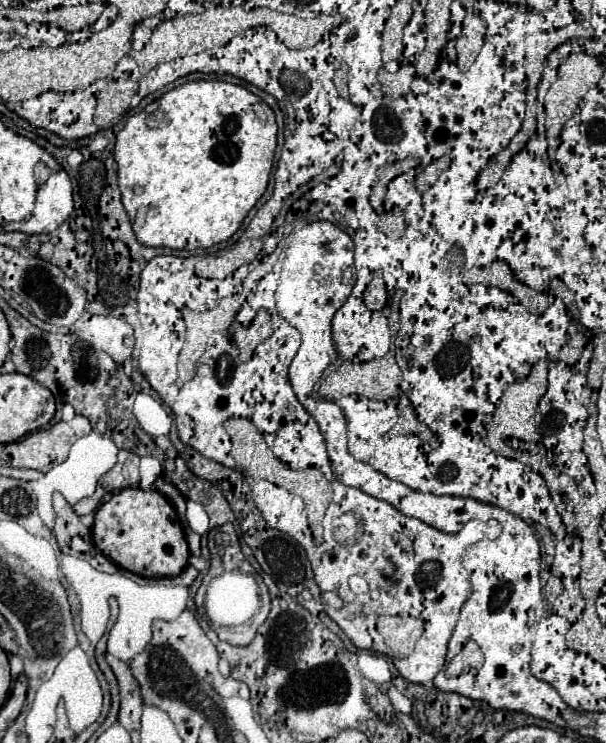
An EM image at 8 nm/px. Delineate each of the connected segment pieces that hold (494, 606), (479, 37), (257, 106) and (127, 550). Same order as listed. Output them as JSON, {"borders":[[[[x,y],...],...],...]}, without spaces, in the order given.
{"borders":[[[[525,533],[525,537],[513,537],[513,545],[505,545],[489,565],[473,565],[473,569],[485,569],[485,581],[481,581],[481,573],[473,577],[473,593],[461,609],[459,623],[449,641],[447,661],[433,679],[433,685],[441,691],[441,677],[457,677],[453,693],[485,701],[493,709],[515,709],[565,727],[567,723],[561,719],[561,711],[567,707],[565,701],[549,683],[535,679],[529,669],[531,635],[527,611],[541,599],[539,563],[539,541],[533,533]]],[[[467,11],[467,17],[463,21],[463,33],[457,39],[457,59],[461,67],[465,65],[469,67],[475,61],[483,45],[483,35],[485,35],[485,21],[477,13]]],[[[187,81],[165,95],[161,95],[155,101],[163,101],[163,115],[157,103],[147,105],[141,113],[135,113],[127,119],[125,127],[117,133],[115,141],[115,161],[117,161],[117,173],[119,173],[119,189],[123,195],[123,205],[125,211],[129,213],[133,231],[139,239],[139,243],[149,245],[149,247],[169,247],[169,249],[199,249],[199,247],[211,247],[221,241],[227,241],[243,223],[247,213],[255,207],[255,203],[261,199],[261,195],[267,189],[271,176],[271,169],[274,166],[275,147],[277,147],[277,123],[275,123],[275,113],[273,109],[261,101],[257,95],[247,91],[241,85],[233,85],[227,81]]],[[[123,489],[95,513],[95,545],[119,567],[141,577],[175,577],[187,567],[189,547],[173,505],[159,491]]]]}

